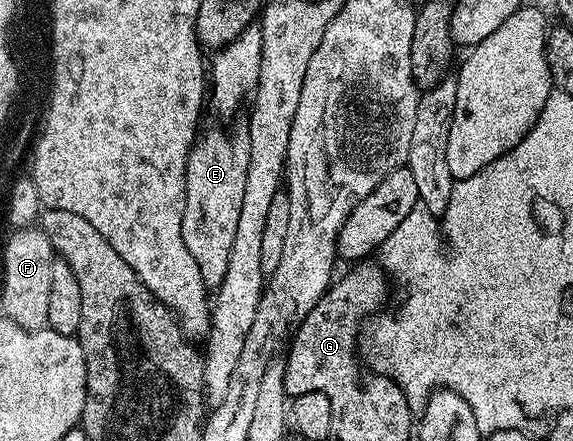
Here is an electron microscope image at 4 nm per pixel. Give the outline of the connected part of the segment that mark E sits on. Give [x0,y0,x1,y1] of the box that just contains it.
[181,130,251,290]

